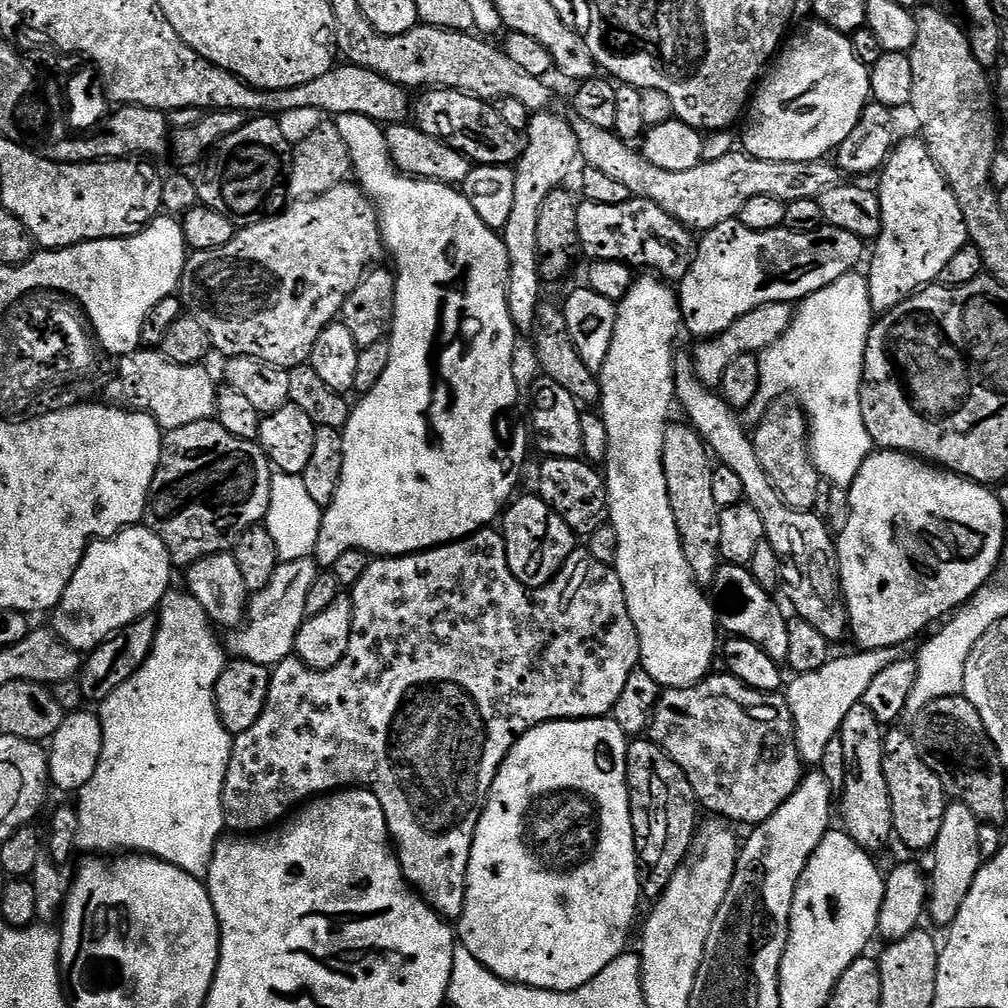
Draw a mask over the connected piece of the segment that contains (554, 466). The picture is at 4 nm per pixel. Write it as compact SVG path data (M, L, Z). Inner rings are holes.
M553 456L543 461L540 468L540 489L538 495L541 500L553 508L570 526L570 530L577 537L587 538L598 530L608 520L608 486L603 475L600 476L595 467L583 458L571 460ZM596 471L596 472L595 472Z

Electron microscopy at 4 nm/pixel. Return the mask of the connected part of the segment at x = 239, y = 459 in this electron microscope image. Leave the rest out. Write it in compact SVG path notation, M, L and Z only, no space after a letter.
M203 420L202 422L190 422L190 426L182 426L178 430L167 433L163 437L160 446L160 464L156 468L156 473L152 479L152 485L148 491L148 504L144 507L143 523L152 531L157 532L162 538L162 542L166 546L166 550L172 556L173 565L187 566L198 562L202 558L206 558L215 552L227 552L235 549L238 538L243 532L261 523L268 515L268 507L271 502L271 482L274 475L274 469L264 454L264 449L259 443L251 440L243 440L242 438L234 438L234 434L230 434L230 430L223 428L220 423L215 420Z

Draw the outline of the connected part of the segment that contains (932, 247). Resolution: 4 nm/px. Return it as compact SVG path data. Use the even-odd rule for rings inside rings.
M919 135L912 136L909 140L901 139L897 143L888 156L888 161L884 163L878 179L882 230L874 241L876 253L872 256L872 265L866 269L866 275L872 311L883 314L901 304L906 298L910 298L921 288L937 283L950 258L954 258L954 254L958 254L958 250L962 250L962 246L969 243L969 239L962 210L958 210L958 198L954 198L954 190L950 190L942 170L938 170L934 158L930 158L930 150Z

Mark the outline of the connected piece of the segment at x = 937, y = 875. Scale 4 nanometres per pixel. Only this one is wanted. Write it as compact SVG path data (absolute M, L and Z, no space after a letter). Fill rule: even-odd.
M949 803L942 818L942 830L938 830L938 838L930 849L936 865L932 872L930 868L930 899L926 912L936 924L951 926L958 910L962 910L962 902L966 902L966 894L970 894L970 886L974 886L974 878L982 863L978 850L978 830L981 823L970 806Z

